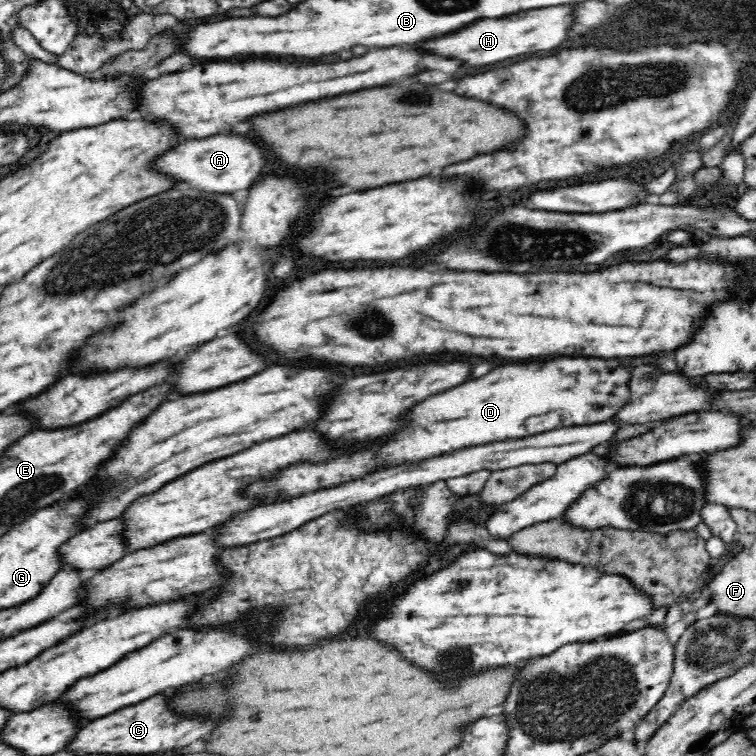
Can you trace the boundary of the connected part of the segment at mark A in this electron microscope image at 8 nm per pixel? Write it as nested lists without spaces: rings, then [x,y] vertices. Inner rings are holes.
[[[222,134],[204,140],[186,140],[184,144],[176,146],[174,150],[166,152],[160,160],[156,160],[154,166],[158,168],[158,172],[164,172],[180,182],[188,182],[198,190],[230,194],[236,190],[248,190],[252,182],[258,178],[264,164],[266,154],[258,142],[250,140],[248,136]]]

